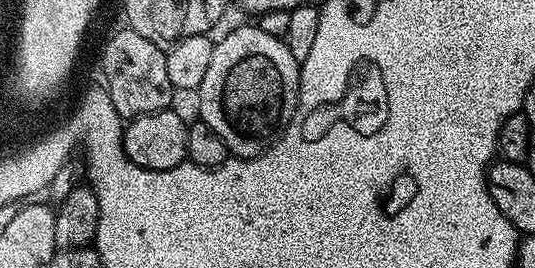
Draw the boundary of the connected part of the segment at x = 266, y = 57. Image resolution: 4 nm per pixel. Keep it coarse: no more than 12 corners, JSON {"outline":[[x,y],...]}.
{"outline":[[256,25],[214,43],[196,98],[231,156],[298,108],[300,61]]}

